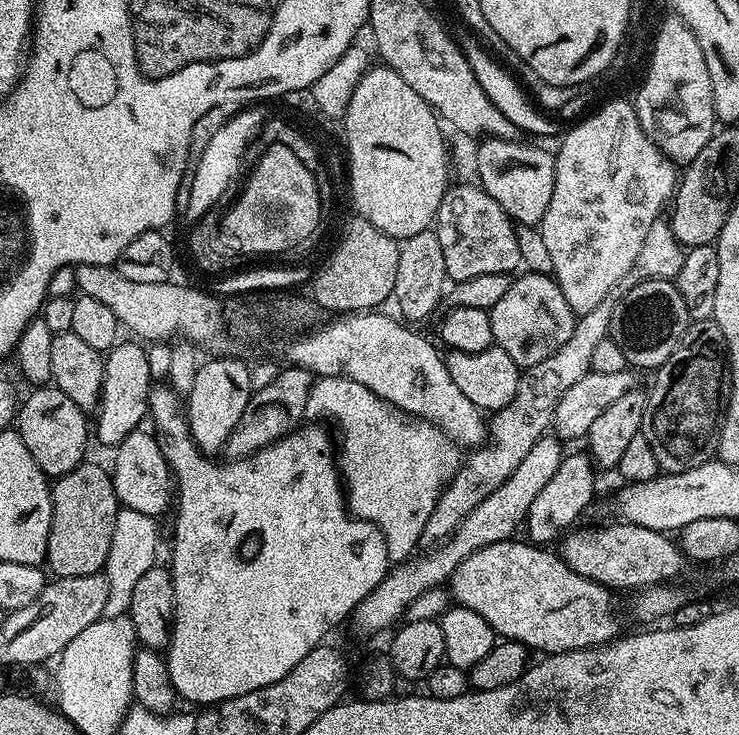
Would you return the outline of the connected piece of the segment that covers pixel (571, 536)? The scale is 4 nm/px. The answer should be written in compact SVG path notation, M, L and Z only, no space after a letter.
M619 523L608 524L601 532L569 531L559 541L559 555L563 556L570 570L613 590L639 590L675 581L676 575L686 565L686 557L679 543L672 541L671 544L665 533L655 532L641 524Z

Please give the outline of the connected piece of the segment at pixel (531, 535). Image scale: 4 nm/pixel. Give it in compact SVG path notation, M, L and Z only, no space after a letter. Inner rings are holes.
M587 451L572 452L561 459L558 470L546 486L534 498L526 517L527 539L531 543L541 546L551 545L559 541L564 533L573 527L572 522L579 518L584 512L584 507L592 500L592 491L596 488L596 473L593 461ZM572 524L572 525L571 525Z

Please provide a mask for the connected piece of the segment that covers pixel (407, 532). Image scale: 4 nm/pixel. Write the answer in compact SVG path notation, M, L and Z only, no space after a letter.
M321 376L312 385L306 412L309 417L329 416L340 423L345 436L342 480L346 485L346 507L355 519L377 524L388 547L389 561L402 562L412 554L410 552L416 543L421 543L424 527L439 501L440 493L458 467L458 448L432 421L403 412L383 395L375 396L374 393L372 388L346 376Z

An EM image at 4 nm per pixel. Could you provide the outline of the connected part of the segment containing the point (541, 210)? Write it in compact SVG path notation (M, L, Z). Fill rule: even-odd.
M484 142L476 152L478 183L507 216L520 226L538 226L550 210L550 198L554 194L553 153L531 148L521 142Z

